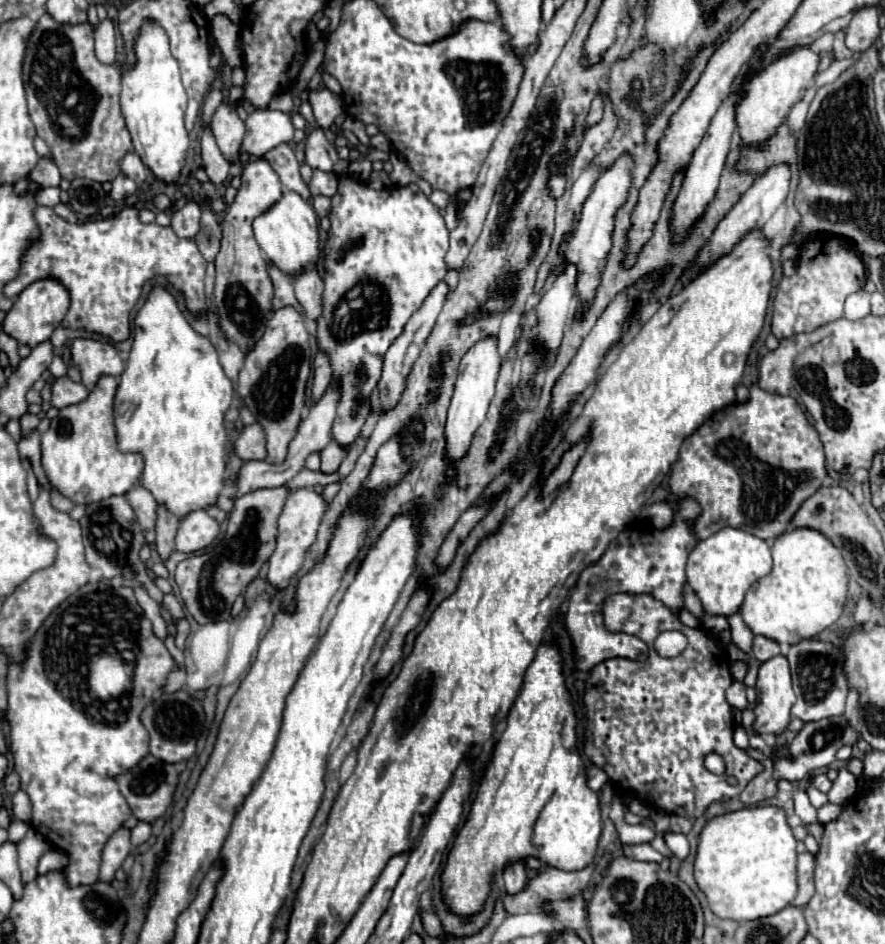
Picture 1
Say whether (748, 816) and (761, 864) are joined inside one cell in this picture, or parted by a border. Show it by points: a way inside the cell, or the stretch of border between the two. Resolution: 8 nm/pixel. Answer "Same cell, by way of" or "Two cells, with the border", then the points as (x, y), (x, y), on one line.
Same cell, by way of (757, 840)

